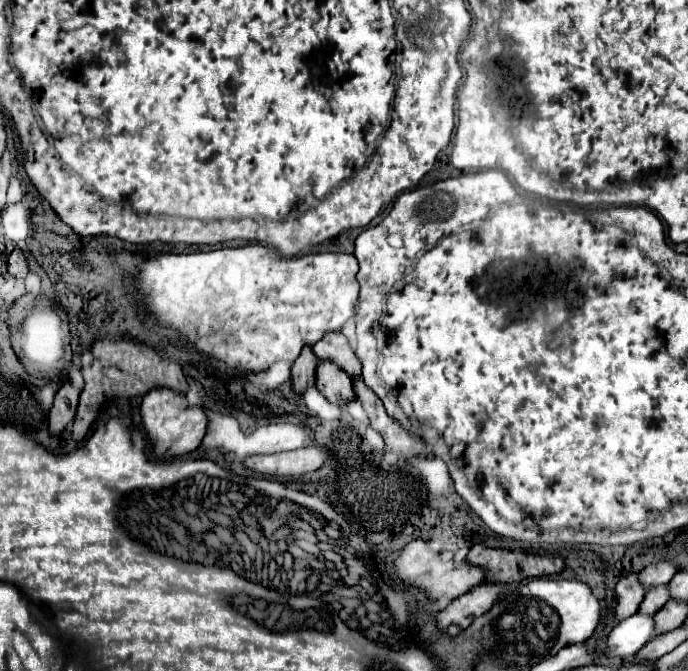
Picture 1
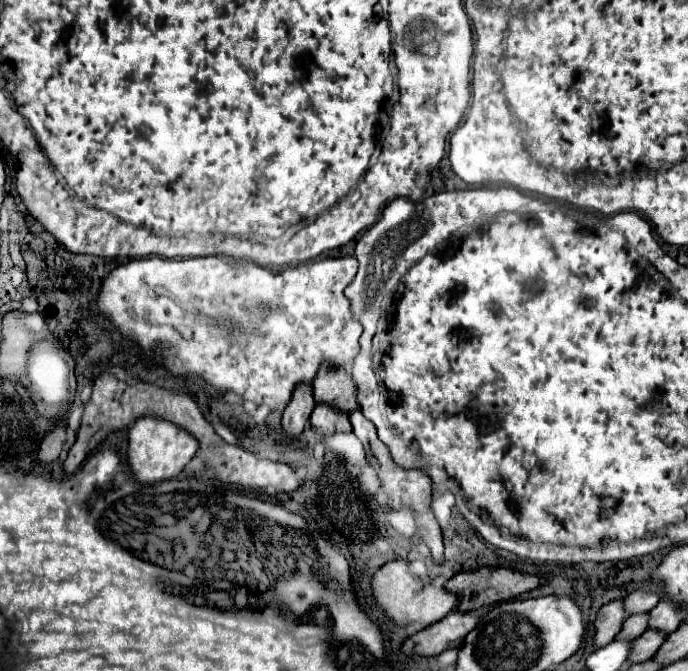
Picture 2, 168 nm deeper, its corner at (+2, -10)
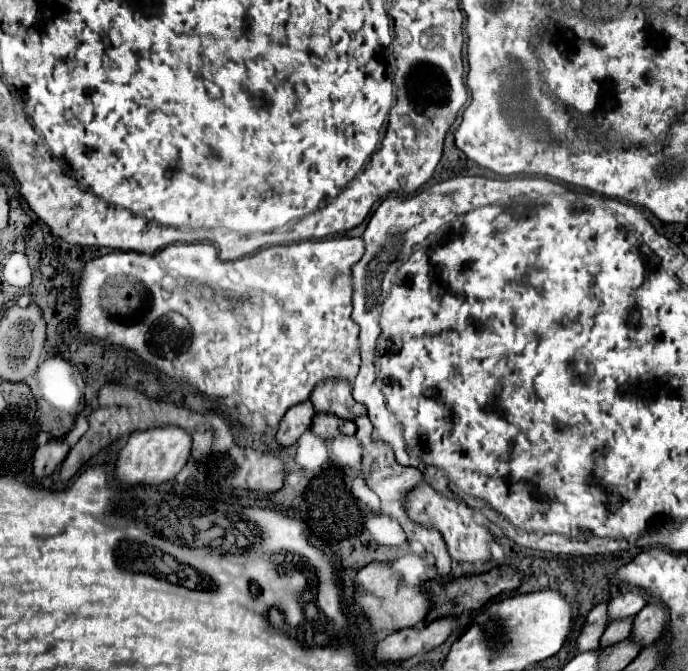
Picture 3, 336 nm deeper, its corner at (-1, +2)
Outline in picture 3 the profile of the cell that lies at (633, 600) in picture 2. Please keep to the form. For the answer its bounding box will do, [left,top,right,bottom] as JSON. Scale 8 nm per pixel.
[608,592,646,620]

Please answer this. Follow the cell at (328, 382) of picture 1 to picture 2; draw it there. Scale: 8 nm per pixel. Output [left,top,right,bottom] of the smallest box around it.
[311,404,351,432]

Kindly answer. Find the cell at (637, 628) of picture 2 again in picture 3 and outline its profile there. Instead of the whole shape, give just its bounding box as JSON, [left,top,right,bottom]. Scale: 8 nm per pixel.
[600,618,632,648]

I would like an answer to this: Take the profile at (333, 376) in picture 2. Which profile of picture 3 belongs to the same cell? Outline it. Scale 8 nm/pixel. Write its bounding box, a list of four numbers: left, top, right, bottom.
[310,380,366,420]

